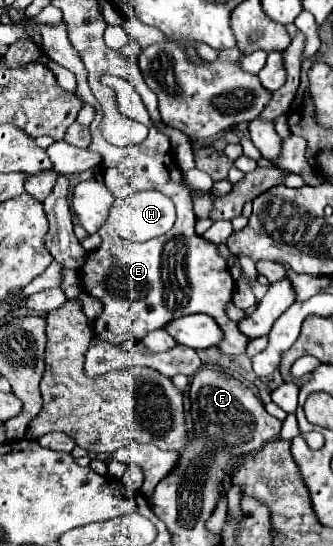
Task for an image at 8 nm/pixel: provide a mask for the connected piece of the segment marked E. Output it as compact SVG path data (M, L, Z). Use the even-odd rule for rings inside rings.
M103 75L101 83L115 91L117 109L121 115L145 123L149 127L149 135L145 139L145 159L131 155L129 149L121 177L123 183L113 183L113 187L127 185L127 179L131 175L137 175L131 177L131 191L155 189L171 197L177 209L177 221L171 231L145 243L135 243L127 239L101 239L101 245L95 251L87 253L85 265L81 267L81 283L89 295L93 295L103 303L103 313L93 321L93 341L109 341L109 343L121 343L127 339L141 341L149 331L165 327L165 331L179 345L191 349L215 347L219 343L217 349L229 357L245 353L249 337L243 335L237 323L231 321L225 313L227 305L233 299L235 279L231 277L227 269L227 259L221 257L217 245L195 233L197 217L193 213L191 195L183 183L181 169L171 157L169 139L153 127L139 93L125 79Z

